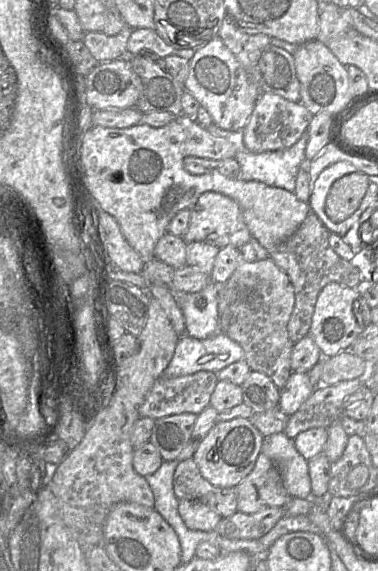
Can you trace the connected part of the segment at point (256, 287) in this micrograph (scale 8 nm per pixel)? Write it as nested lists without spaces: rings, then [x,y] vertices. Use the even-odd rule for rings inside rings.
[[[270,257],[256,261],[240,259],[229,279],[219,286],[219,331],[237,342],[251,371],[269,376],[281,390],[292,370],[291,342],[287,330],[294,306],[294,289],[287,274]]]

